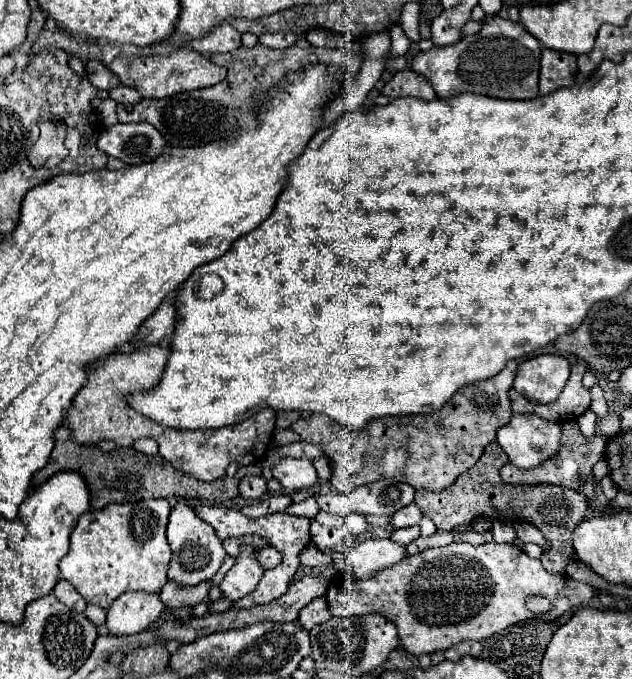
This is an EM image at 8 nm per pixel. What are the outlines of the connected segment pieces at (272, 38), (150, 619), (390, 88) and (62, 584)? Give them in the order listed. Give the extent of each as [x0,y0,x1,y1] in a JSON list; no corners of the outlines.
[[259,32,299,48],[107,592,165,636],[381,70,437,100],[53,580,87,612]]

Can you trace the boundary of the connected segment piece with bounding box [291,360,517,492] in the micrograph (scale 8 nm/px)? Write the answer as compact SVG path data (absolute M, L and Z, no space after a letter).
M511 360L511 362L507 362L507 366L497 376L461 388L453 396L453 400L447 402L437 412L431 412L431 414L425 414L425 416L415 416L415 414L413 416L387 416L383 420L373 420L371 424L367 424L359 432L345 430L343 424L331 420L325 414L311 414L307 418L301 418L291 428L305 442L319 446L329 456L329 460L335 464L335 476L349 490L355 488L355 486L367 484L367 482L375 482L379 478L393 478L397 482L405 482L405 484L413 486L415 490L425 488L425 490L439 492L439 490L451 486L457 476L461 476L471 466L475 466L475 462L481 458L485 446L495 440L497 428L501 428L503 424L507 424L511 420L513 412L511 412L511 402L509 402L507 392L513 384L515 374L517 374L517 362Z

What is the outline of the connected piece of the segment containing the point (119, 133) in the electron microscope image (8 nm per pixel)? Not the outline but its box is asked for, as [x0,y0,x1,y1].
[97,122,165,164]

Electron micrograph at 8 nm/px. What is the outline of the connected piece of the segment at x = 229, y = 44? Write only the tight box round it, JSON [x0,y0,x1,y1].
[191,22,241,56]

